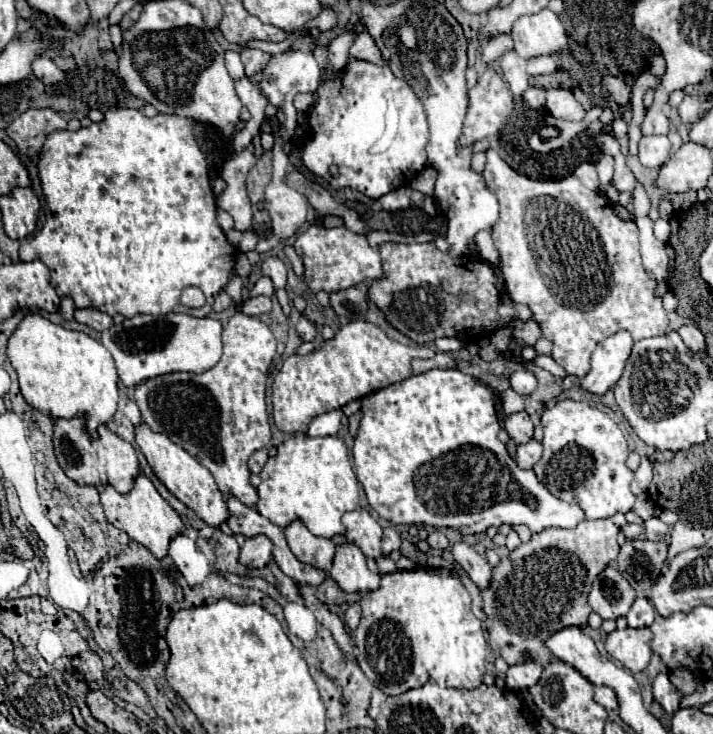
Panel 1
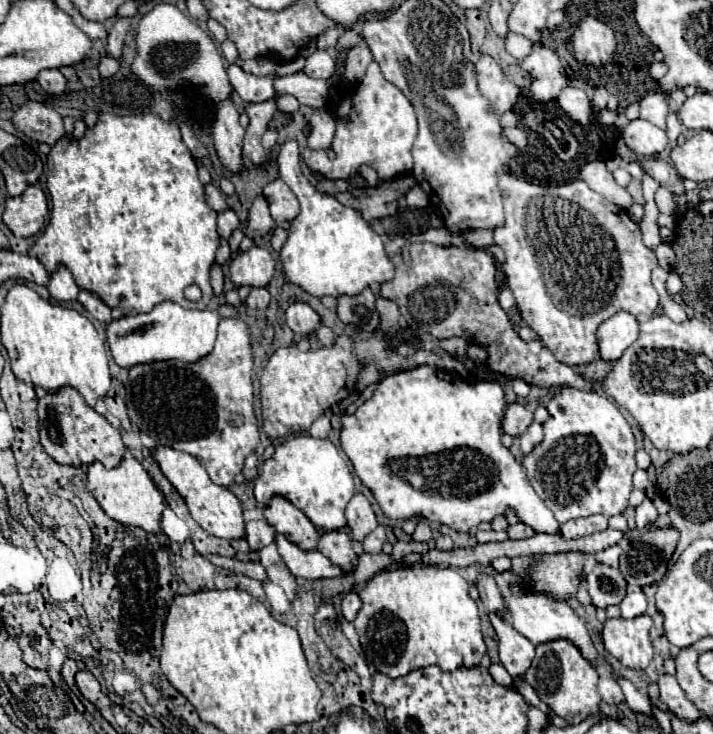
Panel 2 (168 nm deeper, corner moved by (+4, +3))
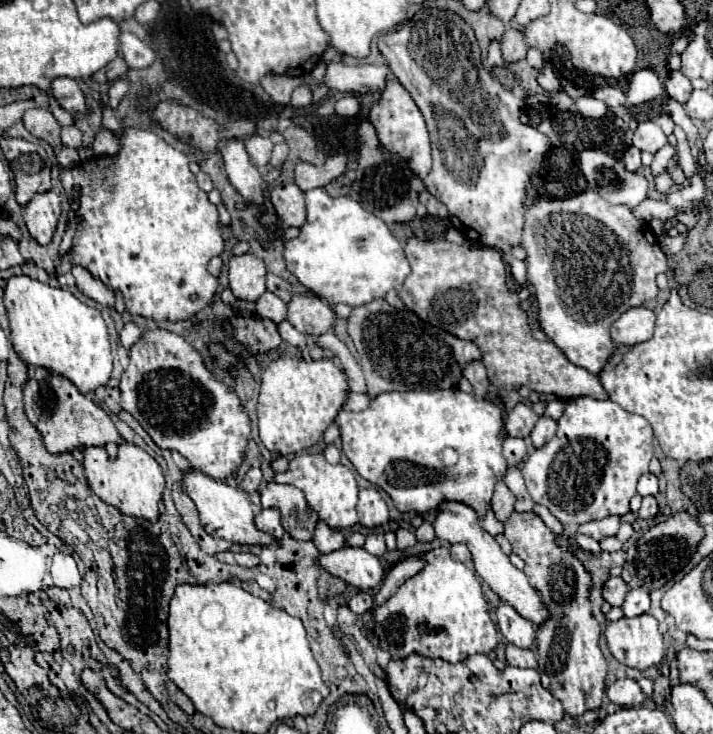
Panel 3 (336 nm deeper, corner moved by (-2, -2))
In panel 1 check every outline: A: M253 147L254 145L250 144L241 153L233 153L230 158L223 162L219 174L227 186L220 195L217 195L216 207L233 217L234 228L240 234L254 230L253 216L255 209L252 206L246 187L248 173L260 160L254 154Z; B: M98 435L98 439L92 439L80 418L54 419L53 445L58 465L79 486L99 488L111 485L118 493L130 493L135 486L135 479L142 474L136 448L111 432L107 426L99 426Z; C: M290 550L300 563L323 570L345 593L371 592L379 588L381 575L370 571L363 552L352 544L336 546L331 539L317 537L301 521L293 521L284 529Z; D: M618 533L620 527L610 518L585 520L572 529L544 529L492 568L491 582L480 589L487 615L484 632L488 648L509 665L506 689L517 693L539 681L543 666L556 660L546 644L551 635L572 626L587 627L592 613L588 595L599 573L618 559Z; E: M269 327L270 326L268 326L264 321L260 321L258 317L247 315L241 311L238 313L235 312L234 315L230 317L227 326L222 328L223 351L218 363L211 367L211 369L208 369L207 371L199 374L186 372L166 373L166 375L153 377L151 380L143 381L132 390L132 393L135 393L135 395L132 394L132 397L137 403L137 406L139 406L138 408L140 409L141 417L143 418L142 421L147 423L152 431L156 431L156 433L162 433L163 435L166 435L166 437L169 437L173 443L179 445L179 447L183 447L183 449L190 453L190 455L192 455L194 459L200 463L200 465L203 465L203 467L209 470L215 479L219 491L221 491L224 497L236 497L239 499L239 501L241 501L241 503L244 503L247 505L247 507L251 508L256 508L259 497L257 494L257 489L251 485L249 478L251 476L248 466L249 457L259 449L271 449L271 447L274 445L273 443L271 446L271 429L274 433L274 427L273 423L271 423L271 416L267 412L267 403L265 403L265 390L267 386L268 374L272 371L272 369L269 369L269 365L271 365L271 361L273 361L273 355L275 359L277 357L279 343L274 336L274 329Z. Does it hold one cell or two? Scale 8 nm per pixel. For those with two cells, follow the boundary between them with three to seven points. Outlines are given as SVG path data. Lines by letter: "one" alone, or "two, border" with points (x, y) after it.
A: one
B: one
C: two, border (336, 546), (332, 560), (328, 574)
D: two, border (509, 666), (522, 663), (528, 659), (535, 660), (542, 666)
E: one

